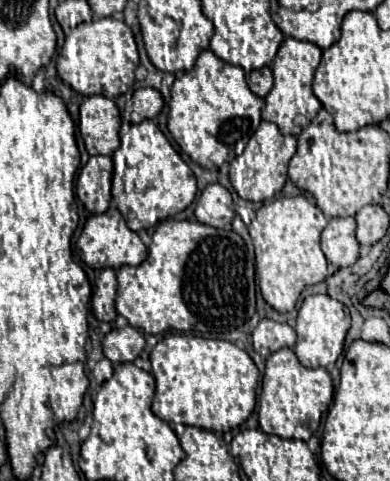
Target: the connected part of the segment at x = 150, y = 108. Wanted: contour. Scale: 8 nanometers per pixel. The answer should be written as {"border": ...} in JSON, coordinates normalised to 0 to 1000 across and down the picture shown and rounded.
{"border":[[[367,181],[351,185],[326,210],[315,229],[315,247],[351,258],[369,247],[392,247],[408,239],[408,231],[418,225],[418,202],[403,185],[387,181]]]}

